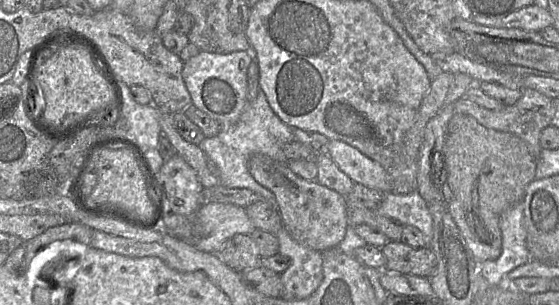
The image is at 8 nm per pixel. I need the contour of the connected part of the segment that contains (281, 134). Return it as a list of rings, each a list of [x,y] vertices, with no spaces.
[[[260,87],[257,98],[247,103],[236,123],[223,125],[218,135],[205,138],[199,143],[199,147],[216,166],[220,185],[228,188],[250,189],[259,194],[264,201],[274,202],[273,192],[254,179],[249,171],[248,162],[254,154],[264,154],[276,161],[287,163],[283,148],[294,140],[292,128],[274,113]]]

